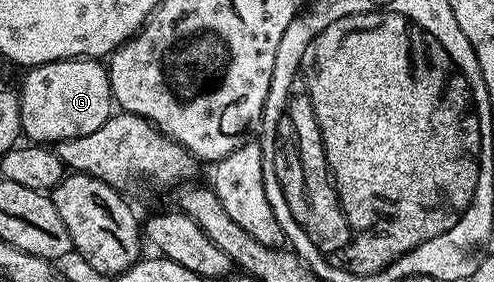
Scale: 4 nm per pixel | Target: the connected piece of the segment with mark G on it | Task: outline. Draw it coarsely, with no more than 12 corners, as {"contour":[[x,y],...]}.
{"contour":[[98,59],[28,67],[22,135],[39,146],[93,134],[113,114]]}

